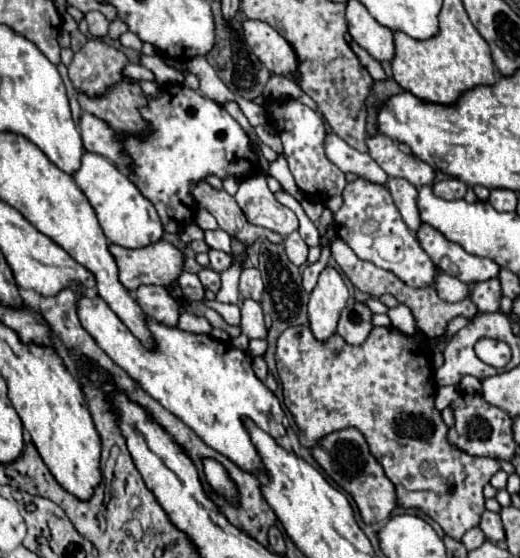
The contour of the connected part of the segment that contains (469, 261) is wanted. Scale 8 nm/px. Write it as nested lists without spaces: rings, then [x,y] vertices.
[[[421,224],[417,238],[421,248],[429,254],[429,258],[441,272],[447,272],[449,276],[455,276],[469,286],[499,276],[501,268],[497,262],[465,252],[459,244],[449,242],[441,232],[431,228],[429,224]]]

